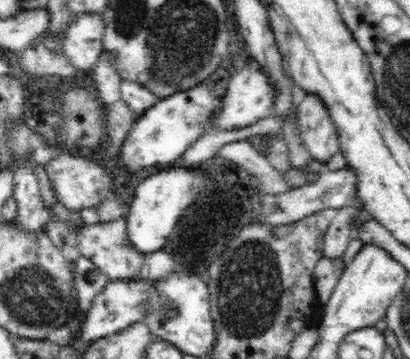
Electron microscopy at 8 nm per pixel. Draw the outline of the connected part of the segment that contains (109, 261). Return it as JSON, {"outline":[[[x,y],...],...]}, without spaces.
{"outline":[[[125,216],[112,221],[87,224],[86,227],[76,230],[76,240],[80,256],[89,259],[111,281],[129,279],[138,275],[143,262],[147,260],[147,254],[139,252],[128,242]]]}

